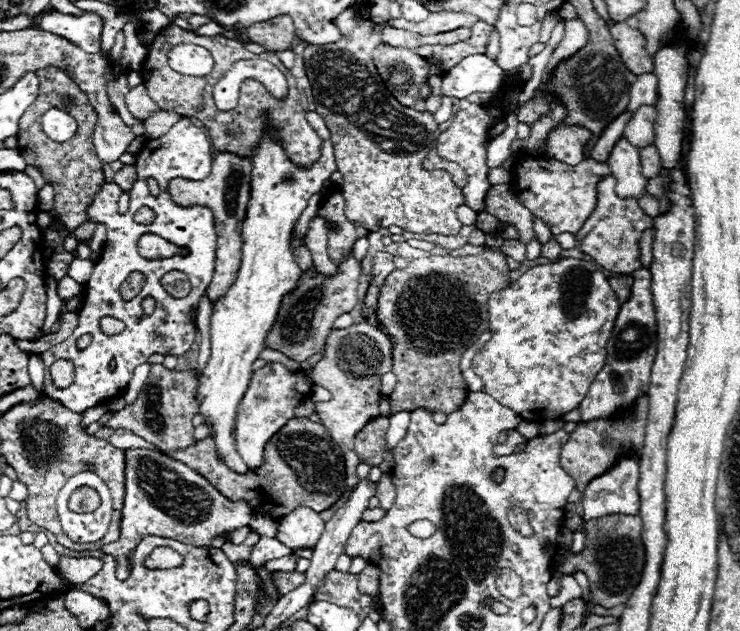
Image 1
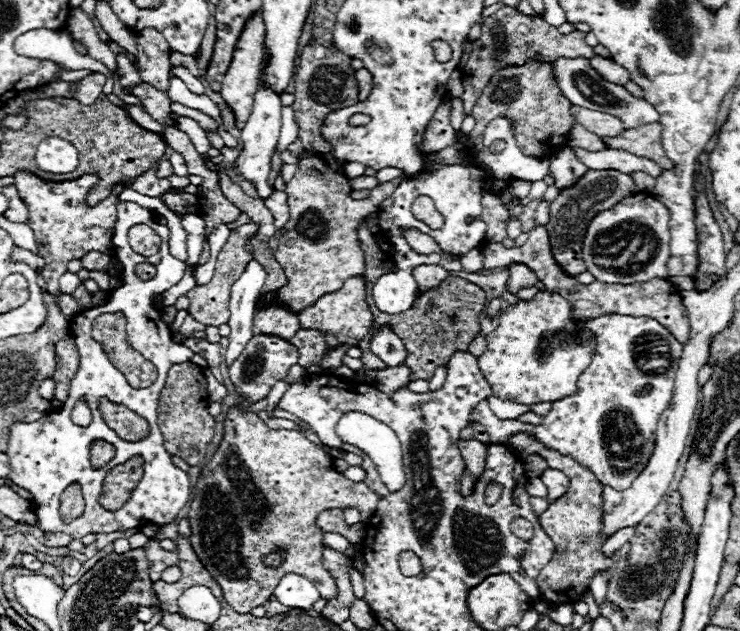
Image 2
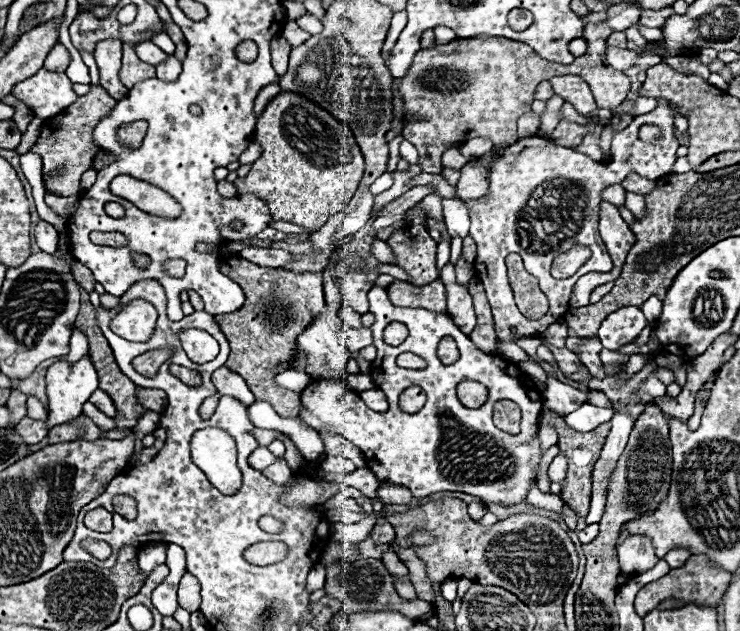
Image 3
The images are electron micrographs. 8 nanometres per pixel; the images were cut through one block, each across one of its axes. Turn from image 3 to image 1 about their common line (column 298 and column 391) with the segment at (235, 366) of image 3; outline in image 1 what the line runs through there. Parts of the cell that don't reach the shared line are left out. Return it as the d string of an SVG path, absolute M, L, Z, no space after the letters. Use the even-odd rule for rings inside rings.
M484 246L484 252L478 256L430 256L416 262L410 262L404 270L392 272L386 282L382 284L380 298L378 298L378 320L388 328L388 332L396 338L394 354L394 374L398 384L390 394L390 408L392 412L400 410L438 410L450 414L458 410L466 396L468 384L460 372L460 358L464 350L478 340L478 336L488 328L488 310L486 302L488 296L496 290L510 286L510 270L506 264L506 256Z

